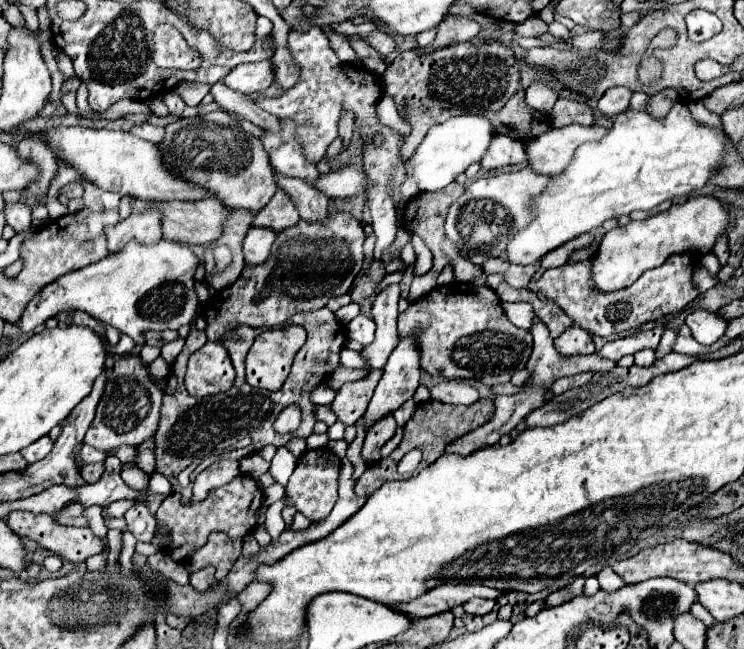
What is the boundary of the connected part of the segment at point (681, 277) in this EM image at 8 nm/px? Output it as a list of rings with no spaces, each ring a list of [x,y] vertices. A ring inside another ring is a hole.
[[[681,254],[681,256],[673,256],[669,258],[661,268],[653,268],[649,272],[643,274],[643,280],[637,280],[633,286],[627,286],[623,290],[615,290],[615,292],[601,292],[599,288],[595,288],[593,280],[591,280],[591,266],[593,260],[581,260],[581,262],[569,262],[561,268],[549,268],[543,274],[539,274],[539,278],[533,282],[531,278],[535,276],[535,272],[541,270],[541,262],[537,260],[537,264],[509,264],[505,260],[497,260],[497,258],[487,258],[483,264],[485,272],[505,272],[505,280],[507,284],[515,286],[515,288],[531,288],[533,292],[543,294],[545,298],[553,300],[555,304],[559,304],[577,326],[585,328],[589,334],[597,334],[597,336],[609,336],[609,334],[623,334],[623,332],[635,332],[639,330],[643,324],[653,322],[661,316],[673,314],[683,310],[691,300],[695,300],[697,290],[691,284],[691,272],[697,264],[697,256],[693,254]]]

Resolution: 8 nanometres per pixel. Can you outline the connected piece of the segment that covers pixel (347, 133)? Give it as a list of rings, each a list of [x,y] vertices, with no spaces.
[[[345,110],[339,118],[339,136],[343,138],[343,144],[349,146],[351,136],[353,136],[353,114],[349,110]]]

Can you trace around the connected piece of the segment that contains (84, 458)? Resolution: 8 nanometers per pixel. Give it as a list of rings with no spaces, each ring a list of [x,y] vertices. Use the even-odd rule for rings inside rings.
[[[83,444],[81,448],[81,466],[79,470],[86,464],[95,464],[97,462],[104,462],[107,458],[105,452],[101,452],[88,444]]]

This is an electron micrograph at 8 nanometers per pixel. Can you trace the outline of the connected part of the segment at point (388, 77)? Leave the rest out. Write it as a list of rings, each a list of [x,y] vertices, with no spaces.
[[[469,42],[453,44],[449,48],[433,50],[423,56],[407,50],[401,52],[395,58],[395,64],[385,70],[385,94],[389,94],[399,106],[403,102],[409,102],[411,106],[411,132],[403,136],[401,142],[401,156],[405,160],[413,156],[431,126],[459,114],[487,116],[497,126],[499,134],[527,140],[531,132],[533,110],[525,104],[525,94],[517,90],[519,64],[515,60],[515,54],[501,42],[491,42],[479,48],[473,48]]]

